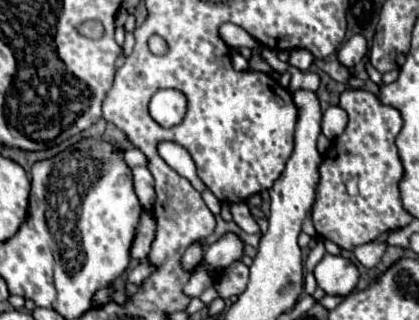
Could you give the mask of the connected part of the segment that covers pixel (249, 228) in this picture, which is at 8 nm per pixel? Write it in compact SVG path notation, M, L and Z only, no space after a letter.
M235 203L231 205L231 215L233 215L233 221L245 231L245 233L259 233L259 225L257 221L253 219L249 207L245 203Z

